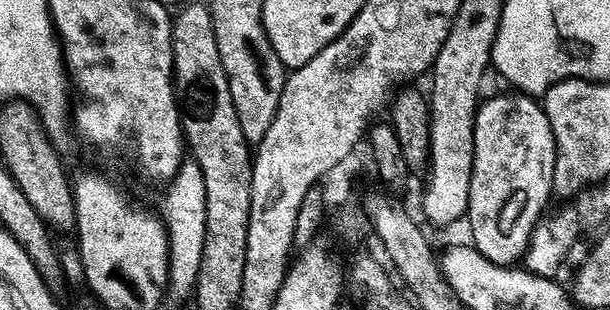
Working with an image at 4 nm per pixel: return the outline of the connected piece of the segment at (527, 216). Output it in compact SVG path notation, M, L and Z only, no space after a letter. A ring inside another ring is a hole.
M512 93L513 95L497 95L489 100L487 98L476 108L475 125L474 125L474 161L470 171L468 207L465 214L465 222L471 228L470 244L475 246L475 249L481 255L485 255L485 259L489 259L494 265L504 267L514 266L516 263L524 260L527 248L531 242L531 236L539 222L543 220L548 212L547 204L550 203L551 197L554 194L553 171L556 167L556 141L552 133L551 124L548 121L548 116L543 111L542 104L528 94Z

